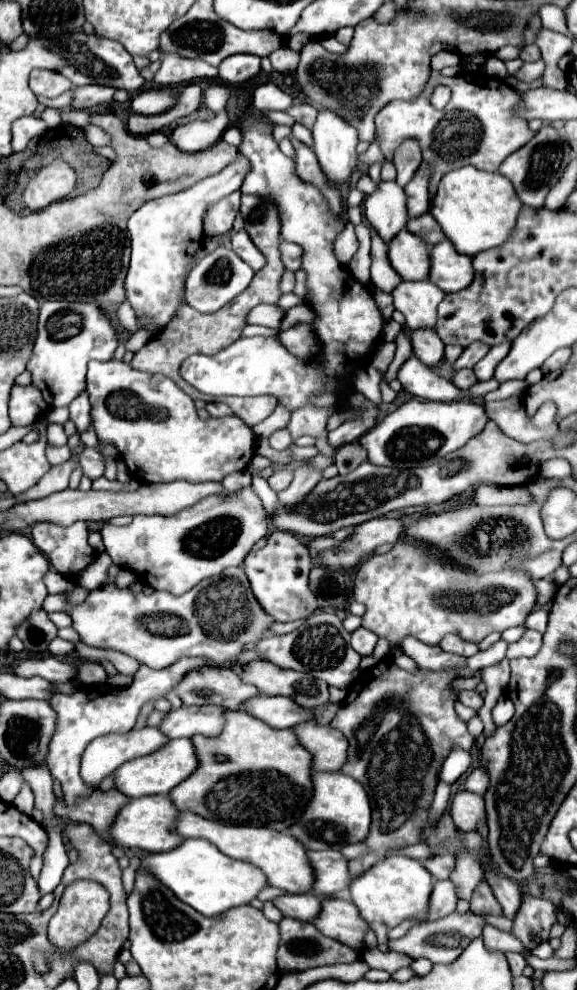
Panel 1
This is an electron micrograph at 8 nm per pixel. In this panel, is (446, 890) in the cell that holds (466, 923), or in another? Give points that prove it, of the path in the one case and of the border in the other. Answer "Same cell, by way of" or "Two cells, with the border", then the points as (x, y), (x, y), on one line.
Two cells, with the border (424, 921), (436, 922), (439, 921), (441, 918), (446, 918), (449, 914), (452, 914), (454, 911), (456, 911)

